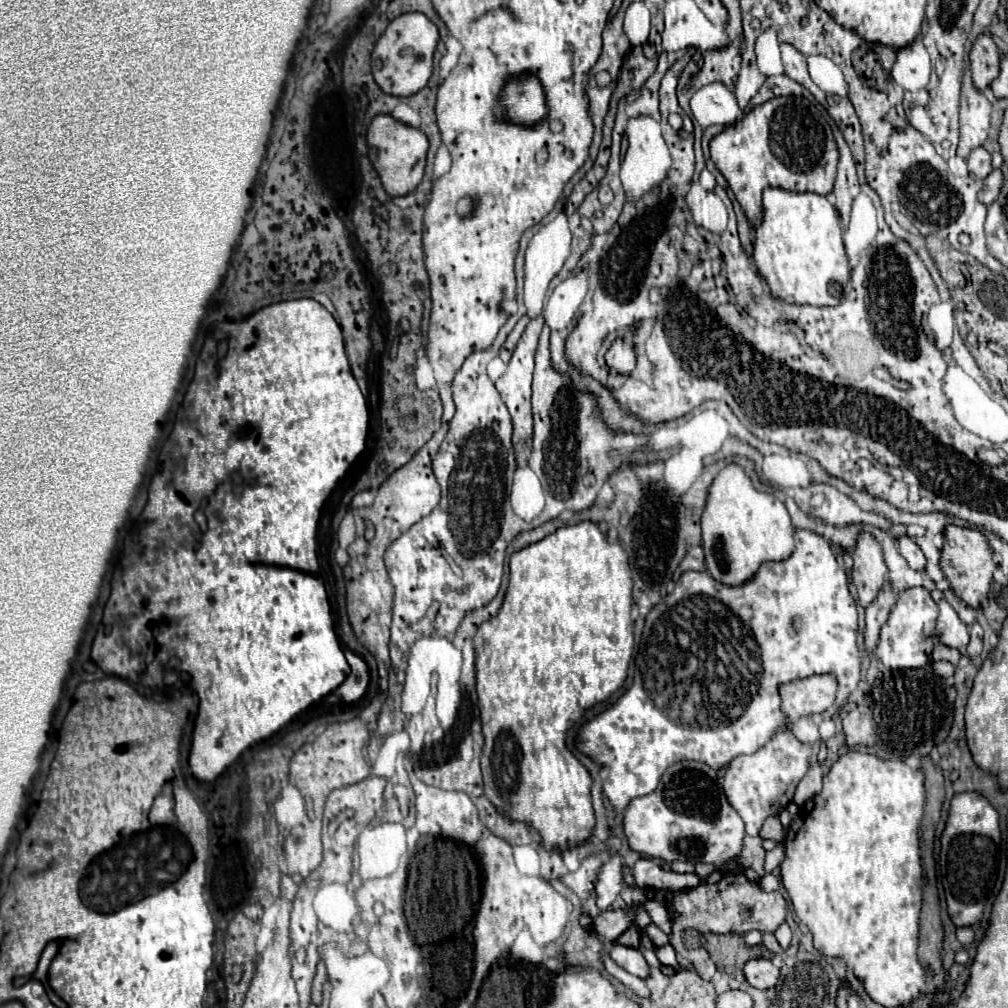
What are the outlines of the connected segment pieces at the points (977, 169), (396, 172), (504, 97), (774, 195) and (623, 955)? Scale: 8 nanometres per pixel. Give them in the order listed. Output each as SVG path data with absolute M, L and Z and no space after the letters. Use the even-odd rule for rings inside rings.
M983 147L975 148L967 158L967 166L971 174L975 174L977 178L985 178L993 170L991 155Z
M375 116L367 128L367 146L369 146L369 160L377 170L385 192L391 198L405 196L417 188L417 184L423 178L425 156L429 148L427 136L421 130L401 124L391 116Z
M529 72L507 78L497 102L501 108L501 120L527 128L543 122L549 114L543 84L535 74Z
M783 188L763 190L763 220L755 228L753 260L771 294L791 304L837 306L843 284L851 280L851 268L843 246L839 216L821 194L789 192Z
M615 944L609 954L629 974L639 976L639 978L647 978L647 962L645 962L645 958L643 958L639 948L627 948L627 946Z

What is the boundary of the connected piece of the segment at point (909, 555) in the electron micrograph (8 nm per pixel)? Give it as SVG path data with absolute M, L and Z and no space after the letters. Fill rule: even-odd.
M901 536L901 538L899 538L899 552L901 552L901 556L911 564L911 568L915 568L915 570L925 568L925 556L923 556L921 548L915 544L913 538Z

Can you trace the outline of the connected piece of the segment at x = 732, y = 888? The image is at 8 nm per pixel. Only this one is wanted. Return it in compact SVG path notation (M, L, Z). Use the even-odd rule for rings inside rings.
M735 870L733 876L725 876L719 882L705 882L703 880L697 888L673 892L671 908L675 912L675 916L671 920L671 936L669 936L671 946L675 948L675 952L679 952L683 958L687 958L691 962L693 970L703 980L711 980L717 972L715 964L711 962L711 956L707 954L707 950L703 946L699 946L697 950L687 950L681 940L683 930L695 928L701 934L709 934L709 932L711 934L729 934L729 932L747 934L751 930L775 932L779 928L779 924L785 922L787 904L781 894L763 892L757 884L753 884L745 878L743 870ZM735 878L737 878L737 882L735 882Z

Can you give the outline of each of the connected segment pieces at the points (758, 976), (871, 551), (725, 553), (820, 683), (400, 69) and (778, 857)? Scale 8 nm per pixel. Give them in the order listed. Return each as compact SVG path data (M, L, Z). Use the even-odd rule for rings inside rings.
M757 958L757 960L749 960L749 962L745 964L743 974L745 974L747 982L749 982L753 988L765 990L765 988L775 986L775 982L777 982L777 978L779 978L779 968L773 966L771 960Z
M859 532L851 558L853 558L851 576L853 584L857 586L859 604L867 608L867 604L871 604L871 600L885 584L887 564L883 558L883 548L871 532Z
M727 464L709 486L705 510L701 516L707 572L729 586L749 580L761 562L785 560L793 552L793 524L785 504L771 492L761 492L739 464Z
M811 676L807 680L795 680L779 688L783 696L783 710L789 712L791 720L807 712L823 712L835 700L835 680L833 676Z
M409 12L395 18L377 40L371 54L371 72L377 86L391 96L411 96L419 92L433 70L433 52L439 40L437 26L421 12Z
M779 843L773 850L765 854L764 868L766 873L771 873L776 867L780 866L785 857L785 848L783 843Z

